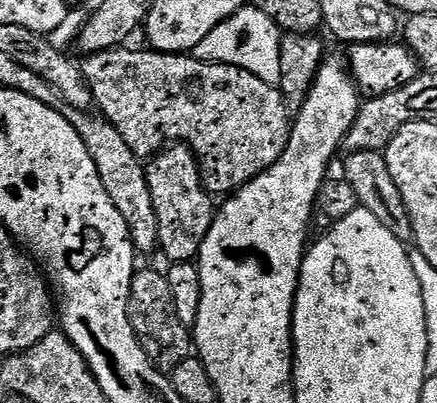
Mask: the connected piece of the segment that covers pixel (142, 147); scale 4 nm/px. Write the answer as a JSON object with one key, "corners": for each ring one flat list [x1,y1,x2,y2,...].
{"corners":[[150,48,127,49,86,55,81,65,83,77,91,88,94,103,100,106,102,117,119,129,140,160,150,159,164,149,163,138,168,138,166,141,171,144,186,144,199,159,207,191,213,196,230,196,277,164,291,145,293,114,278,85,261,80,245,68,224,62,203,62,187,54,160,54]]}

